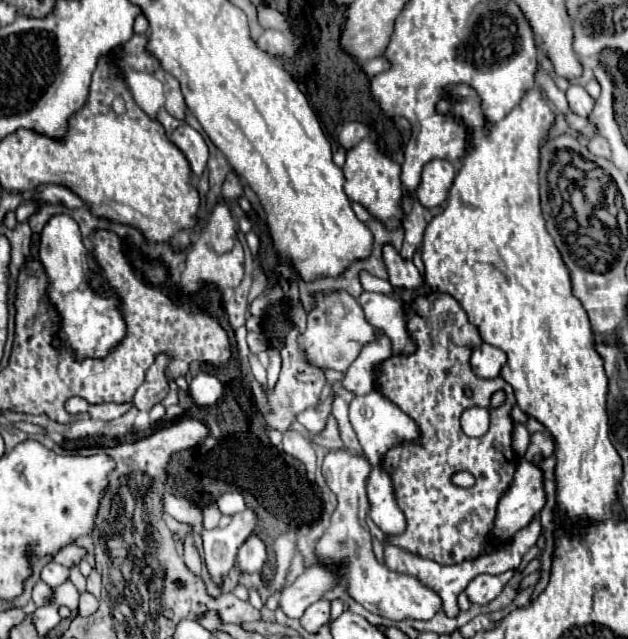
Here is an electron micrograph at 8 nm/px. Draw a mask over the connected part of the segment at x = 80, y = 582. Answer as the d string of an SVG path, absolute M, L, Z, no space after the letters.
M78 566L70 568L69 580L73 582L80 594L86 591L86 578L80 573Z

